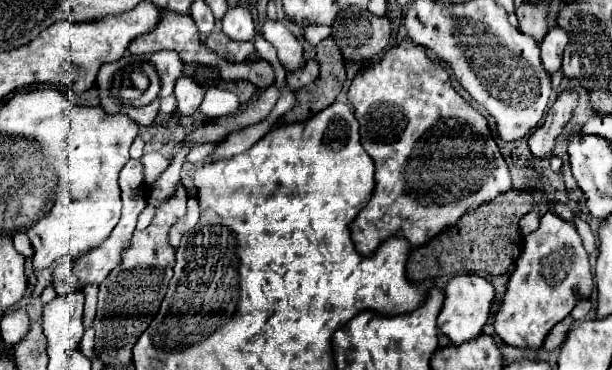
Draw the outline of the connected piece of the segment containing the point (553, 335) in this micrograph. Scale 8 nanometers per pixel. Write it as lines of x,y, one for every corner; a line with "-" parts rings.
567,317
563,321
558,322
558,324
552,328
552,332
548,334
548,338
546,338
546,342
544,342
544,350
548,350
548,352
558,350
558,348
562,346
562,342
566,340
572,322
573,319
571,317

